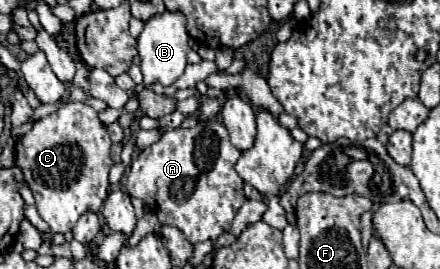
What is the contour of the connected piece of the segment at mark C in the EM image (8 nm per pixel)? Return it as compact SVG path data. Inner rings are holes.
M80 102L62 104L16 142L16 164L24 170L24 178L36 198L36 208L52 232L70 232L84 212L98 212L104 204L110 186L108 172L114 164L110 144L112 140L102 128L98 112Z

